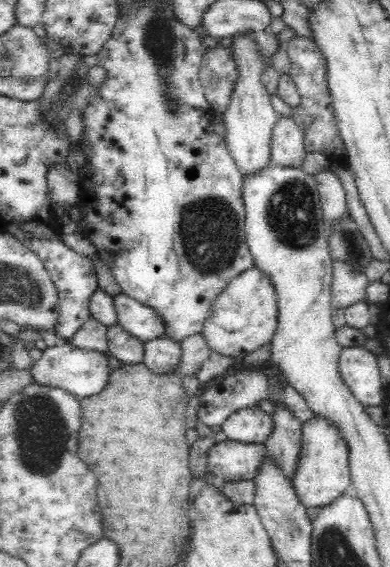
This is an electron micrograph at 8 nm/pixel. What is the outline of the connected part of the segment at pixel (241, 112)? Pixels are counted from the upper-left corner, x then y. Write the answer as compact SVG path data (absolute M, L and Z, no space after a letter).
M241 31L233 35L229 45L231 60L237 68L237 79L232 87L229 103L222 113L225 128L225 140L232 158L242 174L261 170L271 163L271 132L279 113L273 110L269 101L269 91L262 83L262 76L267 65L258 41L250 35L252 31Z

